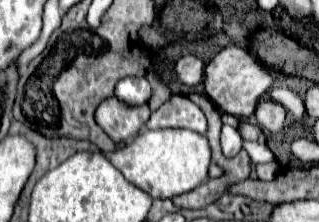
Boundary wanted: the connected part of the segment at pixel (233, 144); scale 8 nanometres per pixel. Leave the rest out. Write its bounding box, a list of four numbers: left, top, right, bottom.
[221,126,243,158]

